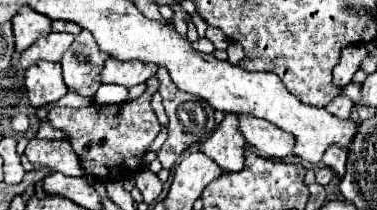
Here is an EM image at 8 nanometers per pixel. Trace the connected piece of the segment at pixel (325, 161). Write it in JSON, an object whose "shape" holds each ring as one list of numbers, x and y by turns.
{"shape":[[340,145,328,147,328,151,322,157,322,165,332,167,336,171,336,175,342,177,344,175,344,165,346,165,346,149,342,149]]}

